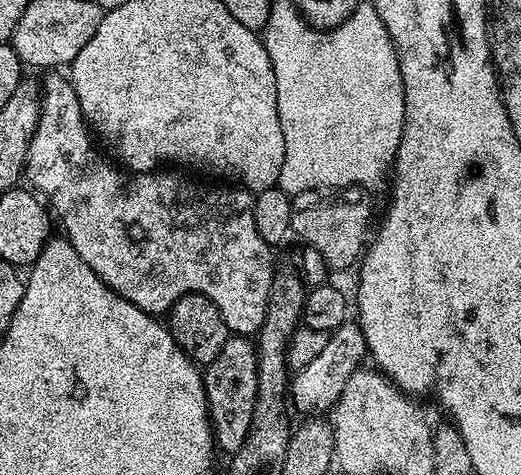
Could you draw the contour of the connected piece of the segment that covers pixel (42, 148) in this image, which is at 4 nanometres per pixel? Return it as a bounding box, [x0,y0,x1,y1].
[24,73,275,336]

